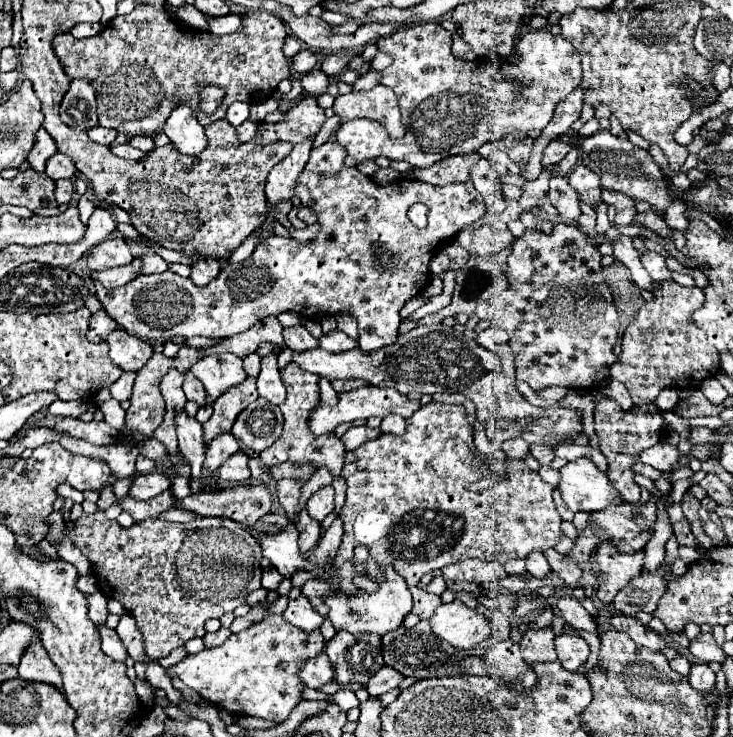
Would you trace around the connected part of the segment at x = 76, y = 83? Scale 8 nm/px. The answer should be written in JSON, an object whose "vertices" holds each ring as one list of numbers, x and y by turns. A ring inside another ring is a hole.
{"vertices":[[74,79,60,103,60,117,68,127,86,131,98,125,96,95,92,83,86,79]]}

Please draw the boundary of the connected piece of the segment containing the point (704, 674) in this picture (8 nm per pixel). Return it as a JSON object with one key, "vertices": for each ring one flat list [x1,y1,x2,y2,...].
{"vertices":[[694,663,688,681,690,681,690,685,694,689,710,691,714,687,714,683,716,683,716,675,714,675,714,671,706,663]]}

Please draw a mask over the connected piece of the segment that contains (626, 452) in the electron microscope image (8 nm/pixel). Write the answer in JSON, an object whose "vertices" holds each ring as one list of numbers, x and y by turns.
{"vertices":[[604,397,594,407,594,427,596,427,600,449,608,459,606,475,608,475,612,487,622,495,622,499,640,497,640,487,634,481,636,473,632,471,632,463,638,463,640,453,644,449,660,443,660,435,662,435,662,431,666,431,666,421,662,417,662,411,658,407,654,407,654,403,650,403,646,407,634,405,630,411,622,411,622,407,614,399]]}

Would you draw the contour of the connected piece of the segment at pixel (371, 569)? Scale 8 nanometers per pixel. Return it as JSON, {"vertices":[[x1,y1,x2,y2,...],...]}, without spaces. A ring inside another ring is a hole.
{"vertices":[[428,403,424,407,420,407,406,423,406,431,404,435,380,435,378,439,374,441,368,441,364,443,362,447,354,449,354,451,346,451,346,461,344,461,344,469,342,469,342,477,346,479,346,503,340,511,340,519,344,521,344,537,342,537,342,545,338,549,338,557,336,557,336,565,342,565,344,561,348,561,352,557,352,549,356,545,366,545,370,549,370,555,372,559,368,561,368,565,364,565,364,569,368,571,368,575,376,579,376,571,380,571,382,567,386,565,392,565,408,585,418,585,418,581,426,575,426,573,432,573,436,569,442,569,444,565,450,565,450,563,458,563,458,561,464,561,464,559,470,559,470,557,478,557,482,561,498,561,498,563,506,563,514,557,520,557,524,559,530,551,546,551,550,547,554,547,558,543,558,539,562,537,562,519,552,503,552,491,554,487,550,483,546,483,538,471,532,471,528,469,528,465,524,463,524,459,504,459,504,465,506,465,506,471,502,477,498,477,494,473,494,461,476,449,474,445,474,429,472,425,468,423,466,419,466,411,462,405,444,405,444,403]]}

